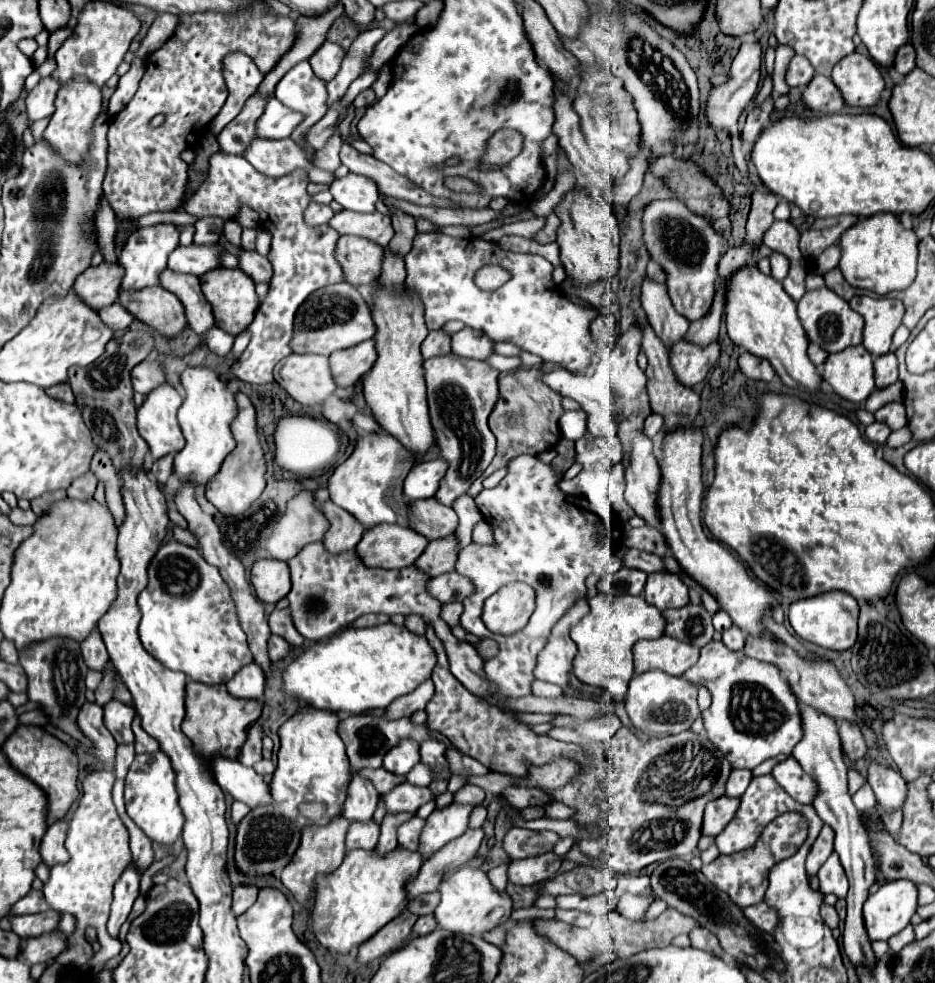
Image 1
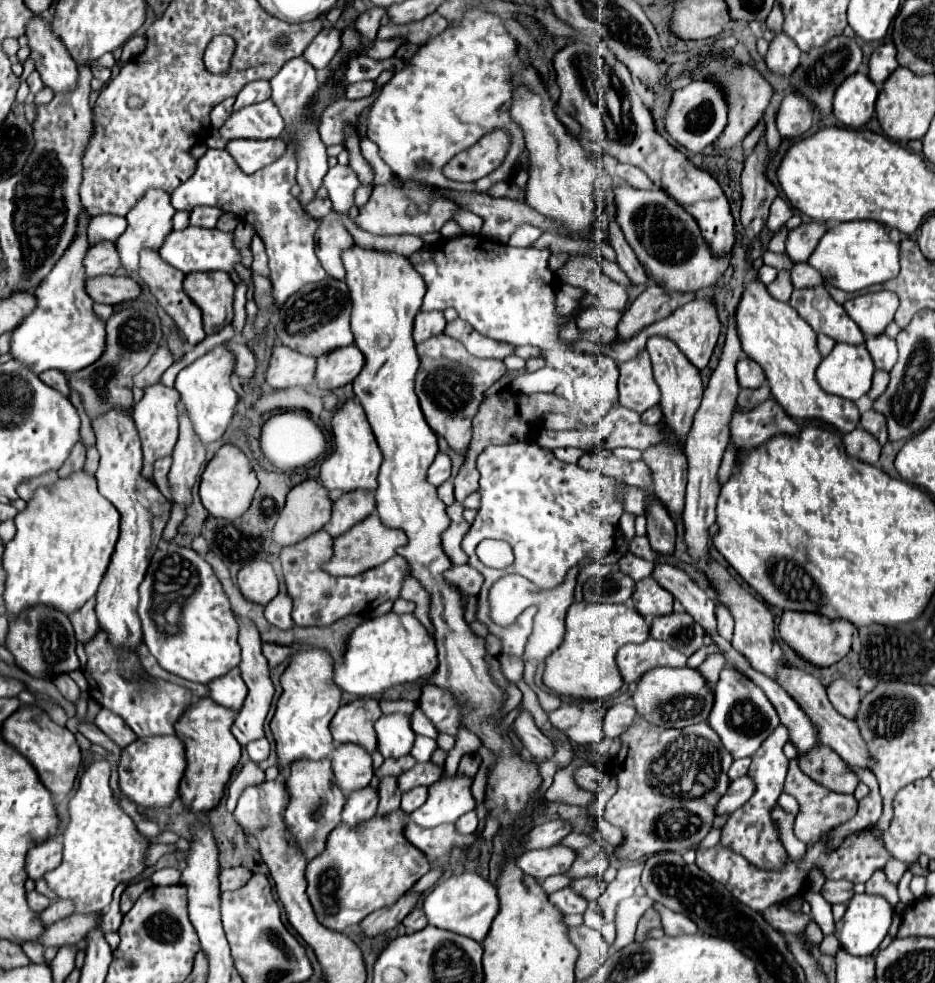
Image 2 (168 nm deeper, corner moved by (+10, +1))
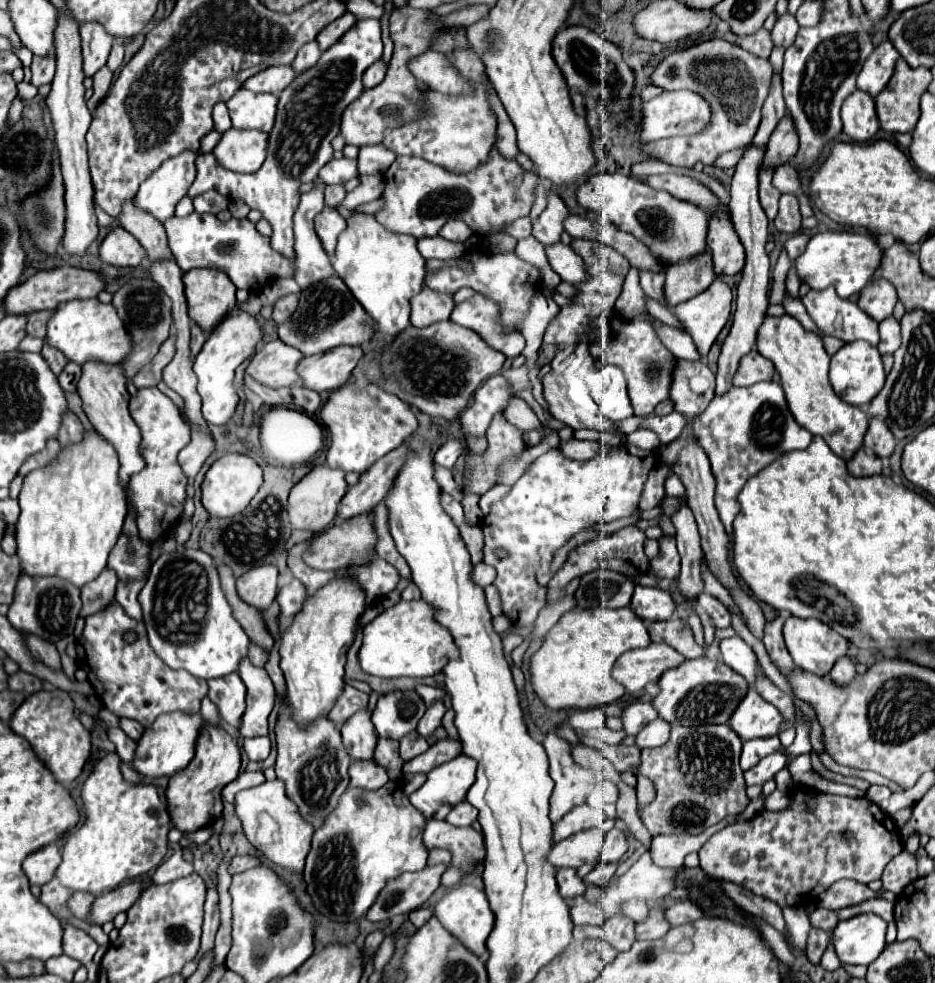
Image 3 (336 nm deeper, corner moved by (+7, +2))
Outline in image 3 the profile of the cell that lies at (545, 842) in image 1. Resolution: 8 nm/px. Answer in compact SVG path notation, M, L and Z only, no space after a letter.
M580 805L566 813L560 823L554 825L554 841L562 841L574 833L600 827L606 821L606 813L602 809L594 809L590 805Z

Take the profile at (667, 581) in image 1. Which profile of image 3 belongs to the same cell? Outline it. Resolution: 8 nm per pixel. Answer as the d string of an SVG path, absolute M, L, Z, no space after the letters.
M636 585L630 609L644 621L666 621L674 613L674 601L664 589Z

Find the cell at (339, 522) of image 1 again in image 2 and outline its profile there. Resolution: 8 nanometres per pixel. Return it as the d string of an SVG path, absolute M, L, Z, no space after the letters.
M343 494L339 500L333 502L333 514L331 520L323 526L323 530L337 538L345 534L351 526L365 520L375 510L375 498L373 494Z

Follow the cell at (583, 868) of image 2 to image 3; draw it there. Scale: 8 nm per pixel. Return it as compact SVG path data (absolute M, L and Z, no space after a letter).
M612 829L606 835L606 843L604 843L604 851L602 851L600 861L618 861L626 851L628 851L626 833L620 829Z

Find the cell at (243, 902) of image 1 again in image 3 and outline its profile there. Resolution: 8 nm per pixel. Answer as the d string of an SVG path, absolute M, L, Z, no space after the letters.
M238 855L238 857L232 859L228 871L230 871L232 875L236 875L236 873L242 873L242 871L252 869L252 867L256 867L256 865L260 865L260 861L258 861L256 857L252 857L252 855Z

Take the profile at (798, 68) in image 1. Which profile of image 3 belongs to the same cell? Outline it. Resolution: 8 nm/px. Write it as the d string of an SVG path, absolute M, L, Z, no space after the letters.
M788 11L784 15L778 17L774 29L772 29L772 41L776 47L786 47L786 45L792 45L792 41L796 39L796 33L798 33L800 25L796 23L796 17L790 15Z

